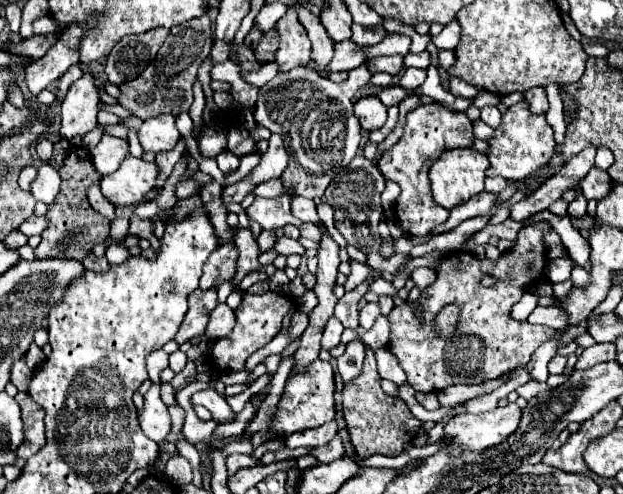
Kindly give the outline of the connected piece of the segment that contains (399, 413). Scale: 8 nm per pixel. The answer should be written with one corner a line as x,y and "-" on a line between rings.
366,347
366,363
362,367
362,375
358,375
358,379
354,379
350,387
344,387
342,403
344,403
344,419
348,423
348,433
352,437
356,453
362,459
376,453
388,457
400,455
404,451
404,443
412,441
418,429
422,427
422,421
412,417
404,401
392,399
382,391
374,351
370,347

